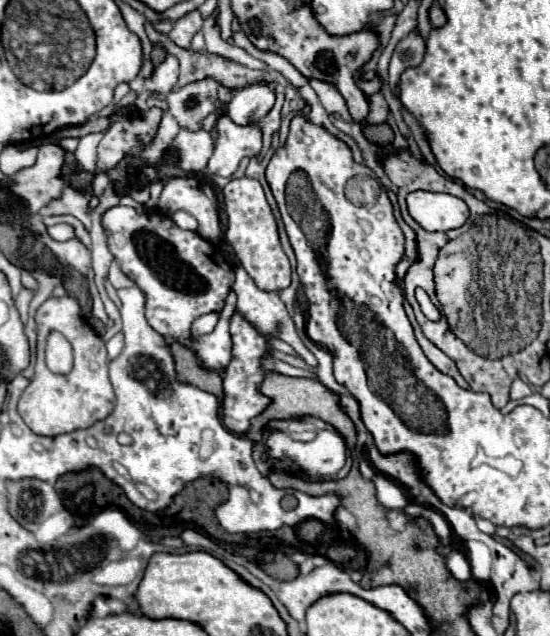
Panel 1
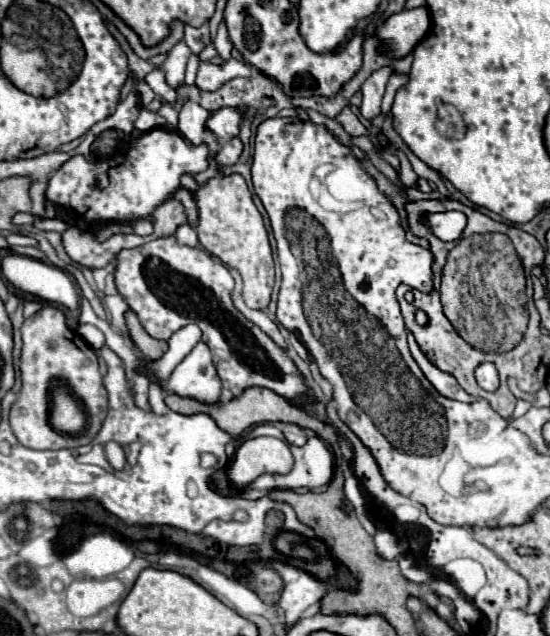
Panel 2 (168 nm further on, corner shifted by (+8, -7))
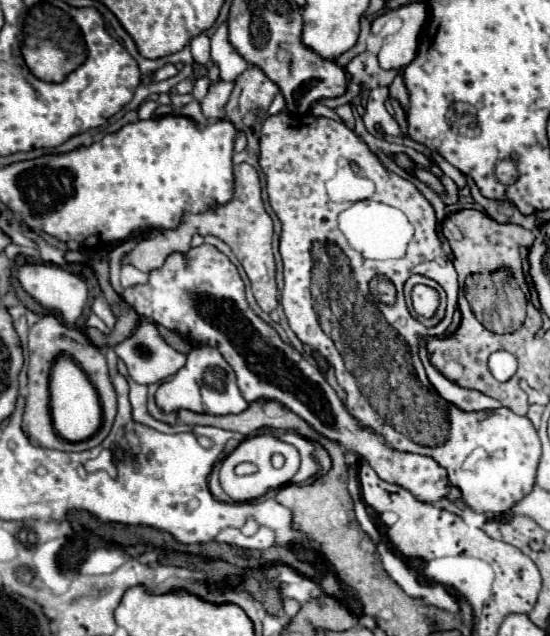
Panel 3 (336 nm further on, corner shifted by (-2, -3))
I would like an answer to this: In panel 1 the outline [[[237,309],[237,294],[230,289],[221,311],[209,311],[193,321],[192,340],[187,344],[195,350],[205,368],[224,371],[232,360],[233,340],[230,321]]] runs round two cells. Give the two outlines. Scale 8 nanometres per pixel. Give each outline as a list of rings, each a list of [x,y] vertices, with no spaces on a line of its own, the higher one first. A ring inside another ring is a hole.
[[[230,289],[219,320],[209,334],[192,338],[187,344],[195,350],[199,361],[205,368],[224,371],[232,360],[233,340],[230,331],[230,321],[237,309],[237,294]]]
[[[209,311],[207,314],[200,316],[193,321],[191,326],[192,338],[209,334],[214,330],[220,316],[220,311]]]

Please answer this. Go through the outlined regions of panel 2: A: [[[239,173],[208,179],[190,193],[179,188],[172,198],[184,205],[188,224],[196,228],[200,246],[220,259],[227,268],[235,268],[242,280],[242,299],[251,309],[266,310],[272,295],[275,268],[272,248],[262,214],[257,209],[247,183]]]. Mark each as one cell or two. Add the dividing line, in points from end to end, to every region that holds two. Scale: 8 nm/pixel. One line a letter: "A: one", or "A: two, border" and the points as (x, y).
A: two, border (192, 193), (197, 213), (195, 226)

